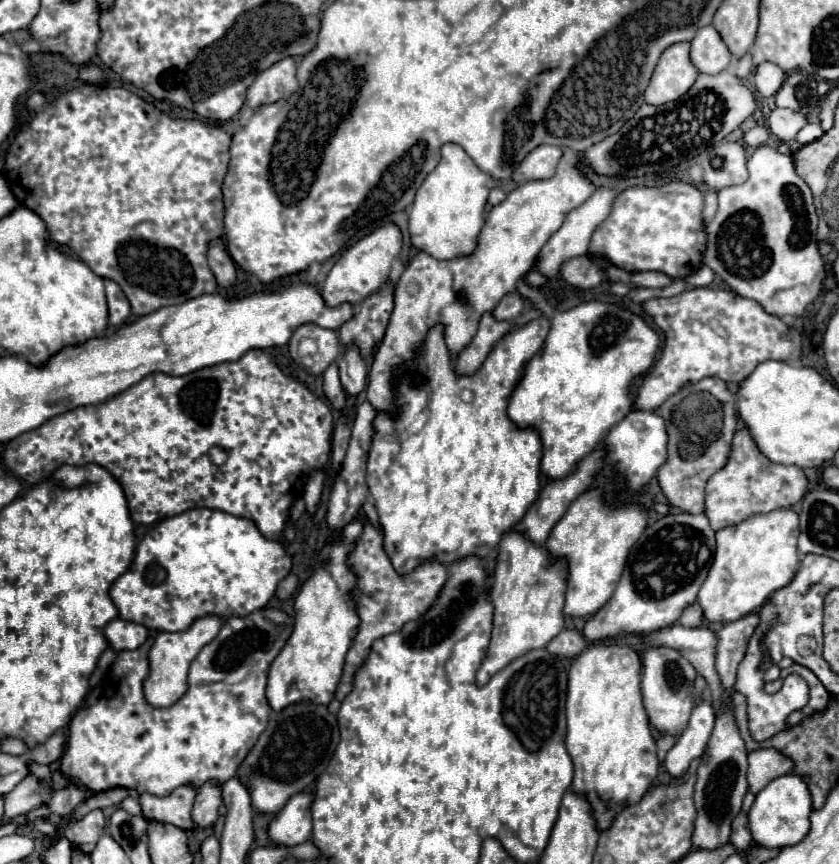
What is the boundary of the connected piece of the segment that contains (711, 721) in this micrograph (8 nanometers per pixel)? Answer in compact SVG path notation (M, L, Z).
M707 689L703 693L703 701L693 707L689 725L685 727L685 731L679 735L679 739L675 741L675 745L665 757L665 769L675 783L681 783L685 779L685 773L689 771L691 761L701 757L701 753L705 751L713 725L715 725L715 713L713 713L711 695Z

